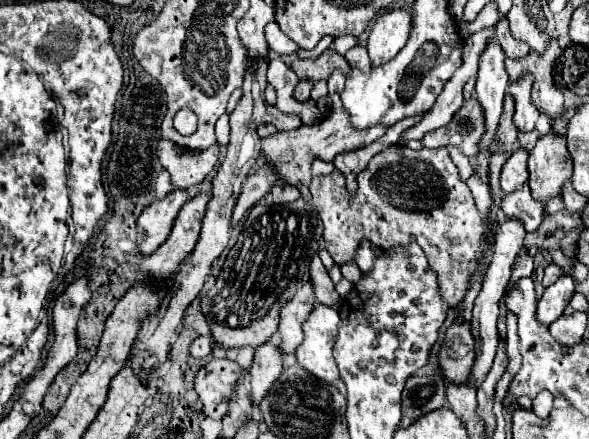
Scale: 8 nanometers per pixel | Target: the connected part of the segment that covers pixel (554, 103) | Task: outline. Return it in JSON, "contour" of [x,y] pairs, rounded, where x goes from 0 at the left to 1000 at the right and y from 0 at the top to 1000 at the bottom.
{"contour":[[[946,93],[932,98],[932,112],[922,125],[898,121],[895,130],[885,134],[857,134],[857,157],[864,171],[864,189],[885,185],[888,171],[905,171],[905,239],[925,257],[942,285],[952,280],[959,262],[959,239],[956,239],[956,212],[946,203],[939,189],[939,162],[942,162],[942,139],[952,130],[952,107]]]}

